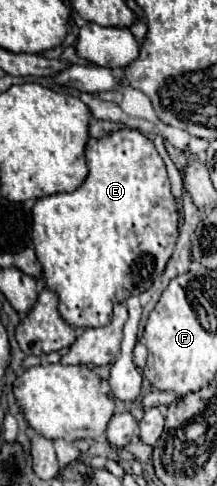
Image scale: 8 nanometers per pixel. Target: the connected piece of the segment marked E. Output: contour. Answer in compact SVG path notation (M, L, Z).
M121 127L119 131L101 137L101 139L89 139L87 143L87 151L85 151L85 159L87 159L87 167L89 167L89 175L85 179L85 183L75 189L73 193L57 193L57 195L49 195L37 201L37 205L33 207L33 247L37 253L39 263L43 265L43 279L45 285L49 289L53 289L59 295L59 311L61 317L73 325L73 327L103 327L105 323L109 323L111 313L113 313L113 305L115 303L125 303L125 299L129 295L141 295L145 291L151 289L153 281L165 271L175 245L177 245L177 237L179 237L179 209L177 209L177 201L171 193L171 183L167 177L167 169L165 163L161 159L161 155L155 151L153 141L149 141L143 133L129 129L129 127Z

